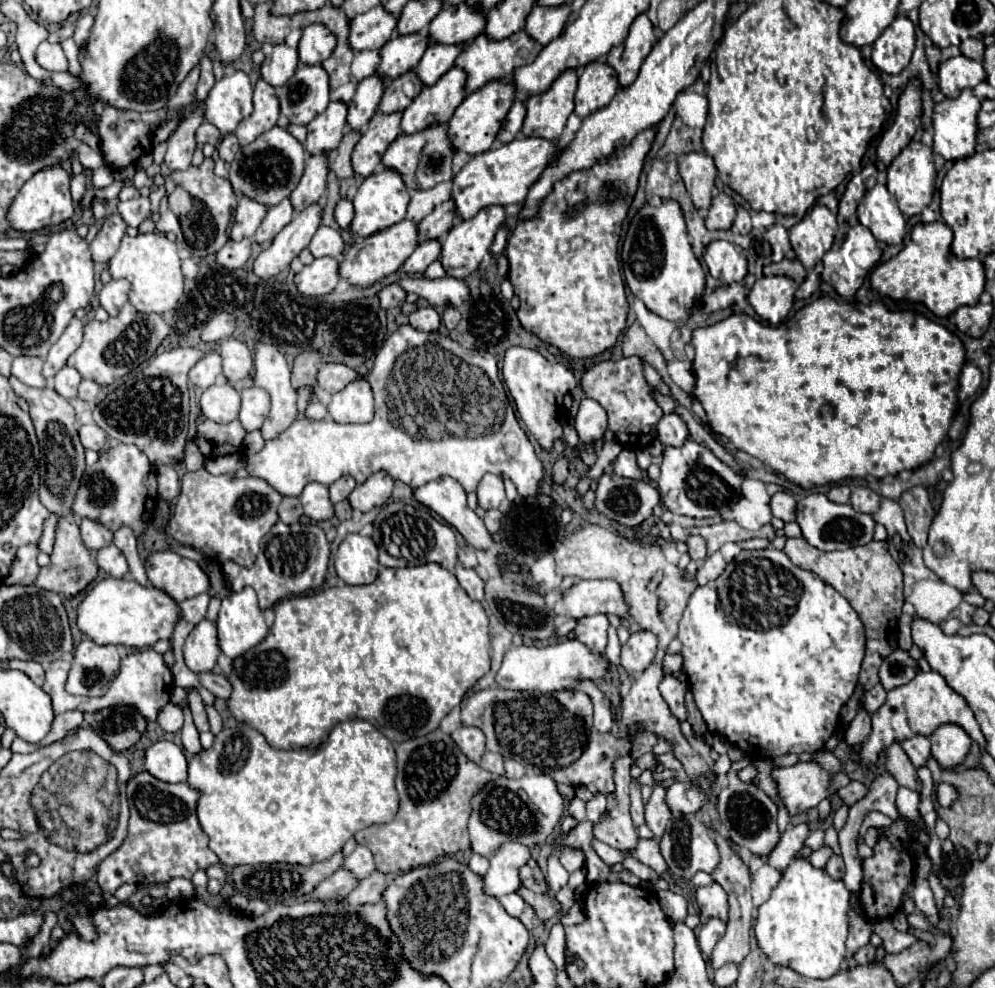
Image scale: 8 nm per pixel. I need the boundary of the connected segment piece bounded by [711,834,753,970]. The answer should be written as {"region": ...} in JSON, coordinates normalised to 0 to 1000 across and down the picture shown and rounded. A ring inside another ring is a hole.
{"region":[[[717,844],[723,862],[725,862],[725,872],[715,885],[721,895],[727,897],[727,901],[733,905],[733,933],[731,933],[731,943],[729,947],[721,953],[717,968],[715,968],[715,978],[717,982],[729,978],[729,976],[745,976],[745,972],[753,966],[753,941],[755,941],[755,931],[757,931],[757,913],[755,913],[755,887],[753,887],[753,877],[747,868],[743,868],[735,858],[729,846]]]}

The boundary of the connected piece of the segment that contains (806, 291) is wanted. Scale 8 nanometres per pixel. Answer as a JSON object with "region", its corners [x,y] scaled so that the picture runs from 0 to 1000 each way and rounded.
{"region":[[[815,274],[809,281],[809,285],[803,289],[799,297],[800,303],[812,303],[818,296],[820,296],[825,287],[824,278]]]}

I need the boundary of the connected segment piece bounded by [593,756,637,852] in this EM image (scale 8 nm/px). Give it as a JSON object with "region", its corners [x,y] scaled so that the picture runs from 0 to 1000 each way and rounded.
{"region":[[[626,765],[618,771],[618,818],[610,822],[608,830],[598,834],[596,846],[620,860],[636,860],[640,854],[640,842],[632,826],[632,777],[636,773],[634,765]]]}

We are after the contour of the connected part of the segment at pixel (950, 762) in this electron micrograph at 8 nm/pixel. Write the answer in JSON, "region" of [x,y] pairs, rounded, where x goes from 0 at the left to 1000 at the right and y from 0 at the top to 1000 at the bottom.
{"region":[[[946,733],[936,745],[936,763],[948,777],[958,777],[968,771],[974,761],[976,747],[964,733]]]}

